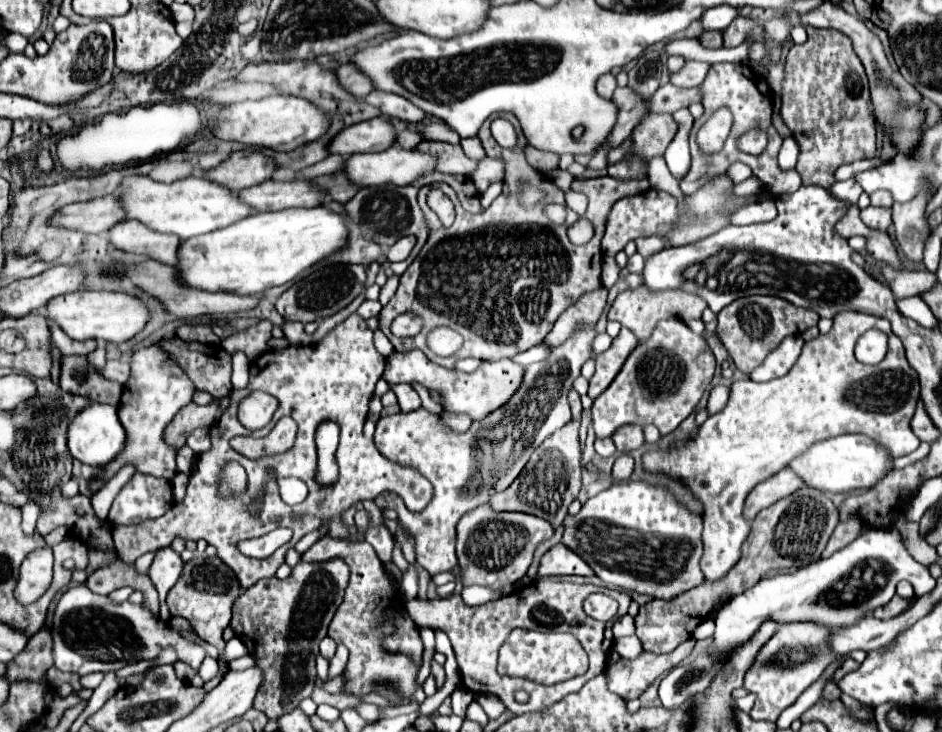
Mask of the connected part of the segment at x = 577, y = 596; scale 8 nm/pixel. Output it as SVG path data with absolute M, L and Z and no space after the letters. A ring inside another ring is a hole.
M544 578L516 588L512 594L482 604L482 606L468 606L462 602L460 594L452 594L448 598L436 598L433 600L421 600L414 598L405 604L406 610L418 628L428 626L428 628L442 628L454 648L456 660L458 660L458 668L462 674L462 680L468 682L470 678L486 684L486 692L496 694L498 698L502 698L504 706L518 714L526 714L526 712L542 712L546 708L550 708L554 702L560 702L564 696L578 692L590 678L598 676L604 666L606 666L606 658L608 658L608 646L612 644L610 636L608 636L608 644L606 644L606 634L610 628L610 622L598 622L588 618L582 612L582 600L592 594L592 592L606 592L610 596L614 596L620 602L618 608L618 616L626 614L632 598L628 594L622 594L618 590L610 590L610 588L602 588L602 586L592 586L592 584L570 584L570 582L544 582ZM514 628L530 628L530 630L540 630L540 628L548 628L554 632L572 632L584 646L584 650L590 656L590 668L584 676L554 684L554 686L542 686L536 682L530 682L526 678L512 678L512 676L500 676L496 672L496 662L498 662L498 650L504 644L504 640L510 636L510 632ZM516 690L524 690L528 692L528 702L520 704L514 700L514 692Z

